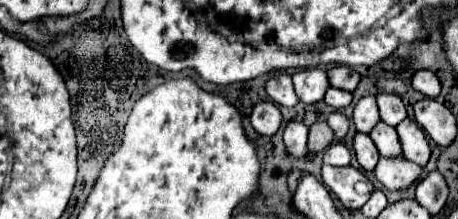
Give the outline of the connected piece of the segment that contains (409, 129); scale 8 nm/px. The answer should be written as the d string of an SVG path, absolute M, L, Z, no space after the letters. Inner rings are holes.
M404 119L396 127L396 131L398 131L400 143L402 143L402 149L404 149L404 157L408 161L414 161L420 167L426 167L432 151L430 151L430 145L426 141L424 131L410 119Z

